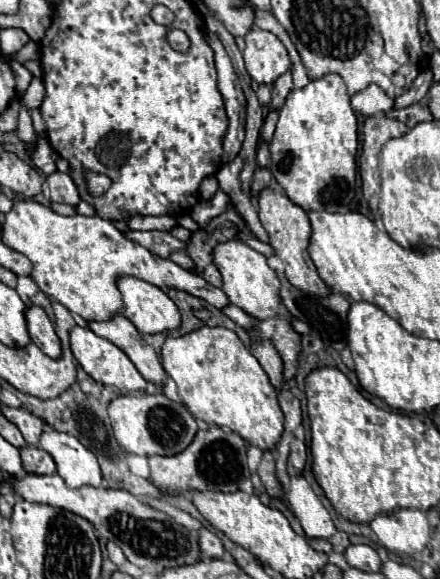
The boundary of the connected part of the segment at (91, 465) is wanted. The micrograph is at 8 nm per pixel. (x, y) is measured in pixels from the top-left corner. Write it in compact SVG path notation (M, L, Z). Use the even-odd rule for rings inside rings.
M47 430L39 440L39 448L53 456L57 472L69 488L101 486L101 468L97 456L75 440L75 436Z

